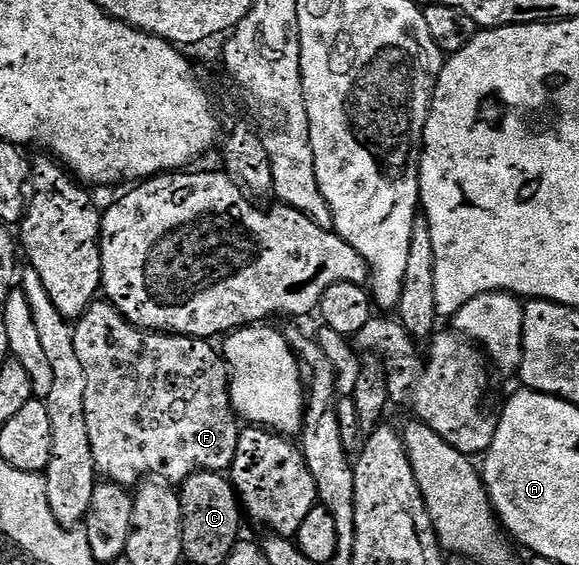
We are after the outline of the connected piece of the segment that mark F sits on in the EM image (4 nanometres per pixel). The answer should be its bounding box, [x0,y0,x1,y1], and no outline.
[72,300,240,488]

